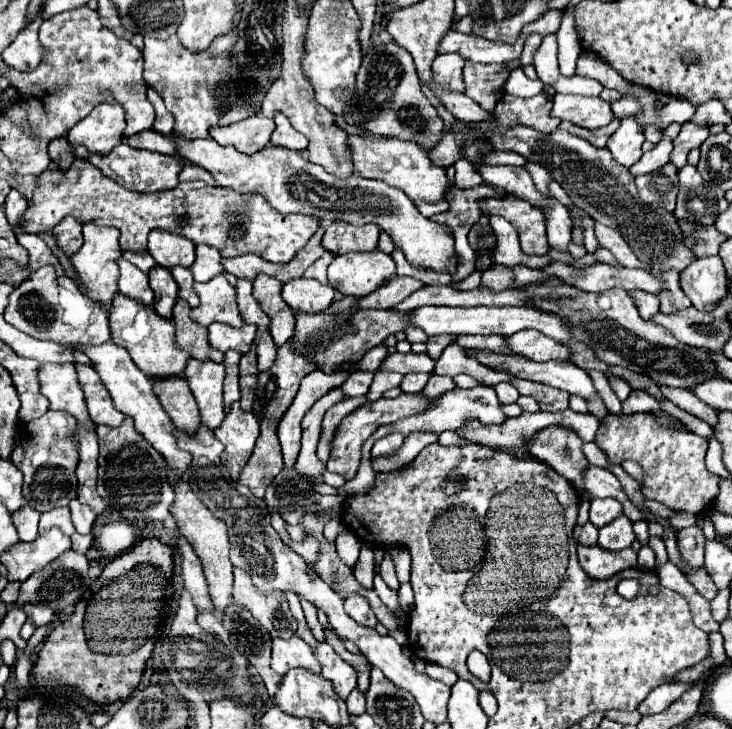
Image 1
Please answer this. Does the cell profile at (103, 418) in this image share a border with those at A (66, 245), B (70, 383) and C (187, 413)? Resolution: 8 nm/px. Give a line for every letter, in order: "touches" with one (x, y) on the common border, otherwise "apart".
A: apart
B: touches (83, 396)
C: apart

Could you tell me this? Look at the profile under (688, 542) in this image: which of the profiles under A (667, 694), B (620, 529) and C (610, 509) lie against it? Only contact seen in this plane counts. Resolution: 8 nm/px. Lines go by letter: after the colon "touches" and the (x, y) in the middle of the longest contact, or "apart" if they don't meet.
A: apart
B: apart
C: apart

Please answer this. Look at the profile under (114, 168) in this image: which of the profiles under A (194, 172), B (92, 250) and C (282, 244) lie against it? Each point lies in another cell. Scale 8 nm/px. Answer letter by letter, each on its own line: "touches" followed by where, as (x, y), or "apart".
A: touches (181, 171)
B: apart
C: touches (120, 184)

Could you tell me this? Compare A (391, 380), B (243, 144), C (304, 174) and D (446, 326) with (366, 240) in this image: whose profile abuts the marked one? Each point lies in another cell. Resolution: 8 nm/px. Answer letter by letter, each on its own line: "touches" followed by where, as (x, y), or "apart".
A: apart
B: apart
C: touches (356, 224)
D: apart

